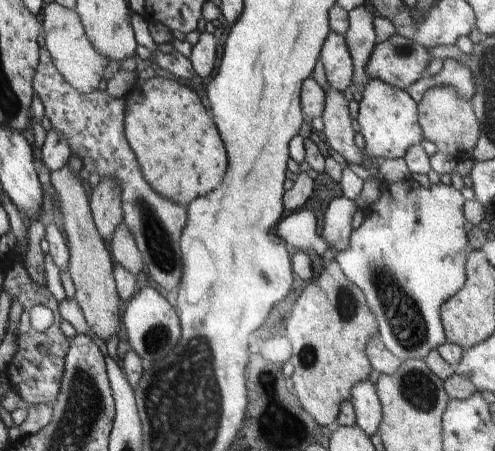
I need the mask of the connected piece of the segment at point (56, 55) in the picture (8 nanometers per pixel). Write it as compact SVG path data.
M45 4L41 12L41 26L43 26L43 36L45 36L45 48L57 68L57 72L81 94L89 94L97 90L97 84L101 80L101 74L105 66L109 64L107 56L101 56L87 40L87 34L83 32L81 20L75 10L63 8L59 4Z

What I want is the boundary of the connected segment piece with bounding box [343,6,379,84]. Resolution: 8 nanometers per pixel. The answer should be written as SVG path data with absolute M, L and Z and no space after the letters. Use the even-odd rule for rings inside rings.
M365 6L353 8L349 14L349 28L345 38L345 46L351 54L353 60L353 84L357 84L359 80L365 80L365 64L373 52L373 46L377 44L377 34L375 34L375 12L367 10Z

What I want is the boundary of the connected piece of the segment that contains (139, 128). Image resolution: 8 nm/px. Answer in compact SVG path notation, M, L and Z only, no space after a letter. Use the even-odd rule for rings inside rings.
M137 78L123 100L125 138L143 178L157 194L185 210L191 200L199 200L219 186L227 168L223 144L195 92L167 78Z

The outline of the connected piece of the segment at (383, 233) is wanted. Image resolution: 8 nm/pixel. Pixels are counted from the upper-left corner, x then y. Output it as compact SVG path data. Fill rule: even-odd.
M415 180L395 184L381 182L379 190L379 198L365 210L365 222L353 230L349 238L349 250L337 254L335 260L347 280L351 280L363 292L365 302L377 320L383 346L401 362L423 360L431 350L447 342L441 324L441 308L443 302L455 296L467 280L465 262L469 254L469 224L463 216L465 198L459 190L453 186L443 186L441 182L427 188Z

